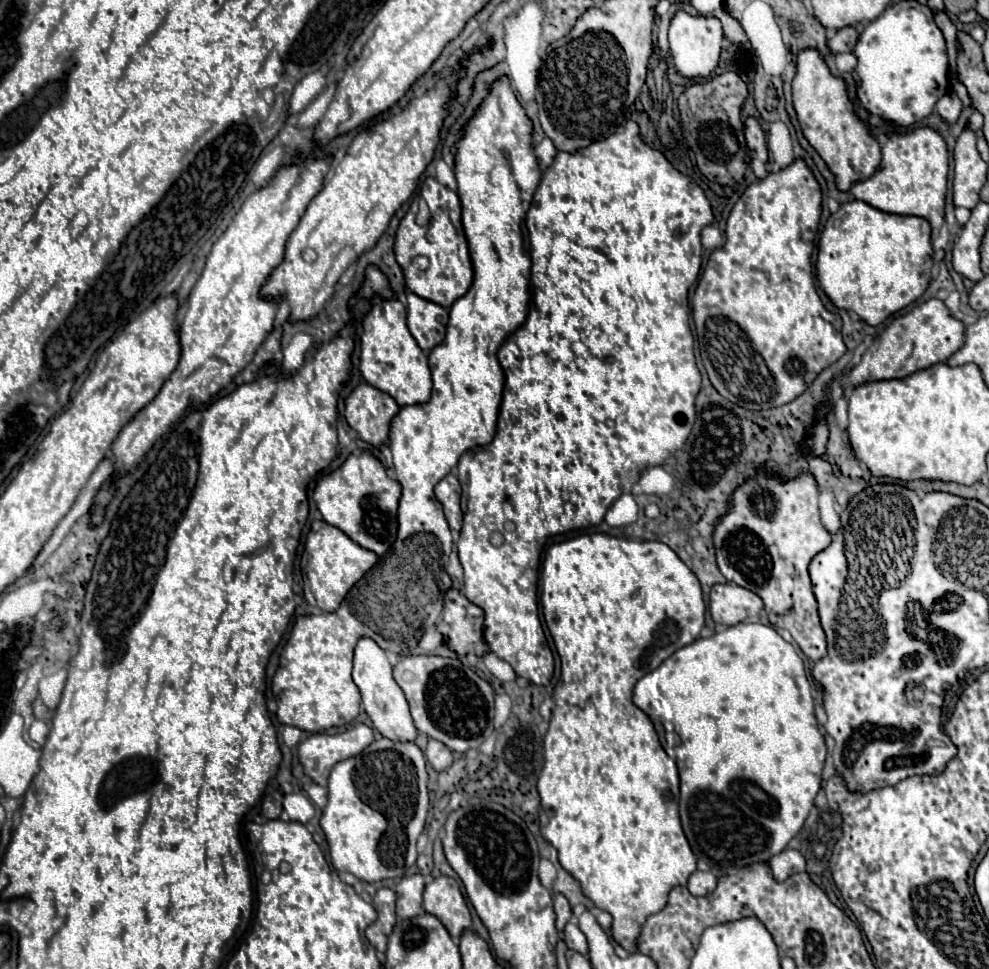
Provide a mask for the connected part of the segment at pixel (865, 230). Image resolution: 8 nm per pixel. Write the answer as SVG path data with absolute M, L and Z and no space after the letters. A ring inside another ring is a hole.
M848 201L842 203L836 213L830 215L824 231L820 235L820 249L818 249L818 281L830 301L846 311L856 311L860 319L870 325L880 325L890 315L898 313L900 309L908 307L916 301L928 287L932 275L932 243L930 243L930 223L922 217L908 217L908 215L894 215L878 211L876 207L864 201Z

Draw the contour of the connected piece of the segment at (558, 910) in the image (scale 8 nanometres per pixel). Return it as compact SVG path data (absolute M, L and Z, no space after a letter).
M554 893L554 913L556 913L556 927L558 931L562 931L564 925L572 919L572 907L562 893Z

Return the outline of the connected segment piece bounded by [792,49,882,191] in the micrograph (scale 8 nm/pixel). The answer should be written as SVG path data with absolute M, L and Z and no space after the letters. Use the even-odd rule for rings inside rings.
M802 49L796 55L792 97L802 133L836 175L838 189L850 191L852 181L860 181L860 177L870 177L878 169L882 157L880 145L870 133L868 125L856 115L854 103L848 99L844 79L830 73L818 49Z

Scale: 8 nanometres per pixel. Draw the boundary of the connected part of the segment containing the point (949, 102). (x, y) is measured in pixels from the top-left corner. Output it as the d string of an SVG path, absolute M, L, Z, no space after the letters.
M952 91L952 93L946 93L944 97L940 97L940 101L936 103L936 111L952 125L960 113L962 113L962 101L958 99L958 95Z

